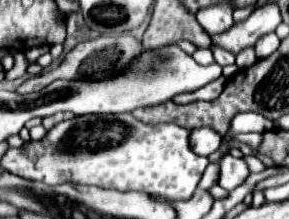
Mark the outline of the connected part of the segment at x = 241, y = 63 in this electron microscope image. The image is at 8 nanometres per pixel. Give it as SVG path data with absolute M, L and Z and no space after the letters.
M244 48L240 54L236 54L236 66L238 68L248 68L256 62L256 54L254 54L254 48Z

